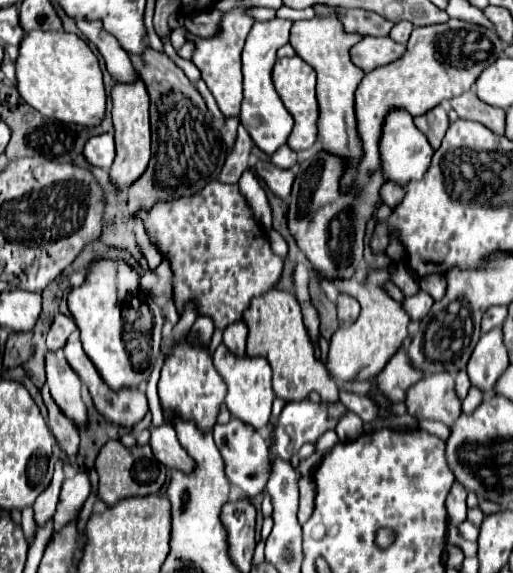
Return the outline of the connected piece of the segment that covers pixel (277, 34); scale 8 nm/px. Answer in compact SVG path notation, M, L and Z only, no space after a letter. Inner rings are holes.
M271 19L263 23L253 23L245 49L243 49L243 103L241 103L241 123L255 141L255 145L273 155L281 145L287 143L287 137L293 129L293 117L283 107L273 83L271 83L271 69L275 65L275 53L279 47L289 43L291 21L287 19Z

